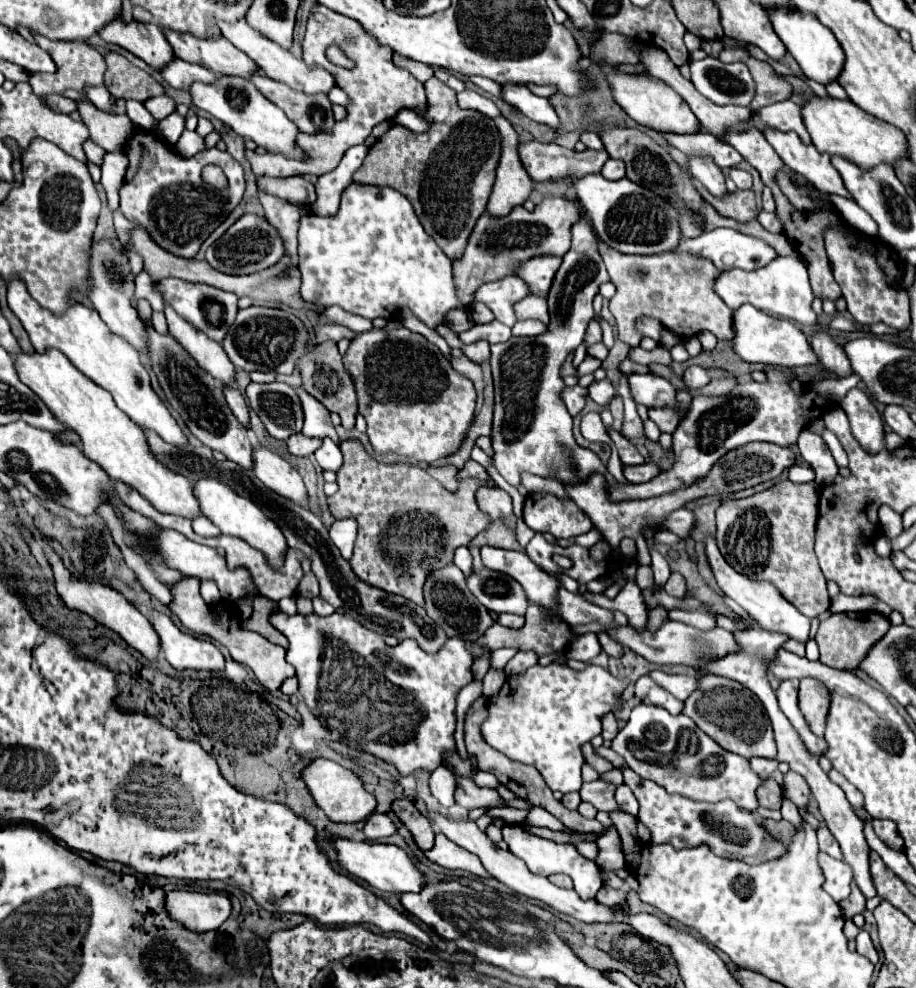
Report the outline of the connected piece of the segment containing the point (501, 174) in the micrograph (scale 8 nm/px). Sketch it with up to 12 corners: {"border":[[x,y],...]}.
{"border":[[503,116],[501,162],[487,210],[505,216],[535,190],[517,152],[519,138]]}

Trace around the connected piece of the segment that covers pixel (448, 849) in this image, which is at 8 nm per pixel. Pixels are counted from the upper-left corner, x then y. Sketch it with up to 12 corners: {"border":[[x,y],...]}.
{"border":[[437,834],[425,856],[449,870],[487,878],[487,870],[447,836]]}

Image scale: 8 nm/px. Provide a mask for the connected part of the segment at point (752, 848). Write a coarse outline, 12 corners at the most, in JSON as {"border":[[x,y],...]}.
{"border":[[619,768],[651,844],[761,864],[787,852],[729,800],[693,802]]}

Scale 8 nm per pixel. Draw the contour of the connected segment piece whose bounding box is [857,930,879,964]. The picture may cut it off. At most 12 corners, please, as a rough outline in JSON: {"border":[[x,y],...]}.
{"border":[[865,930],[857,936],[857,952],[873,964],[879,960],[877,950]]}

